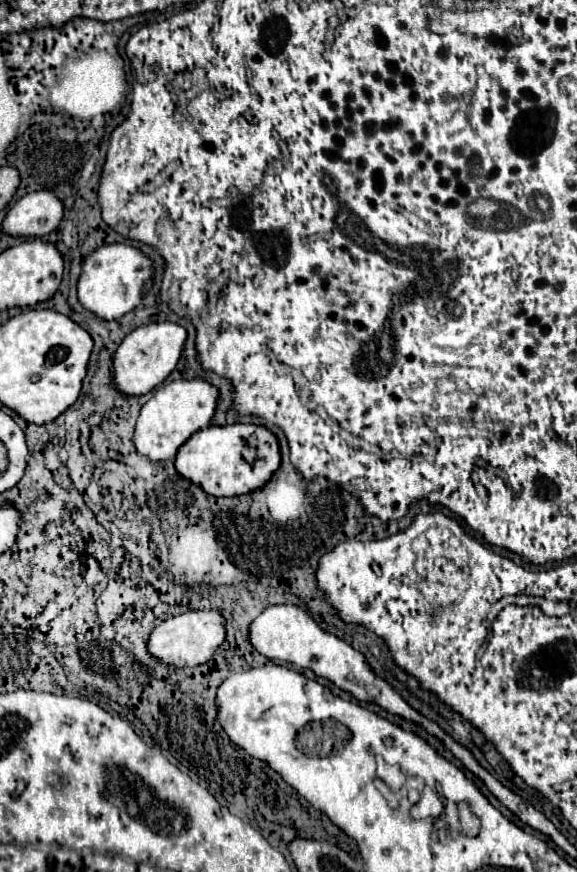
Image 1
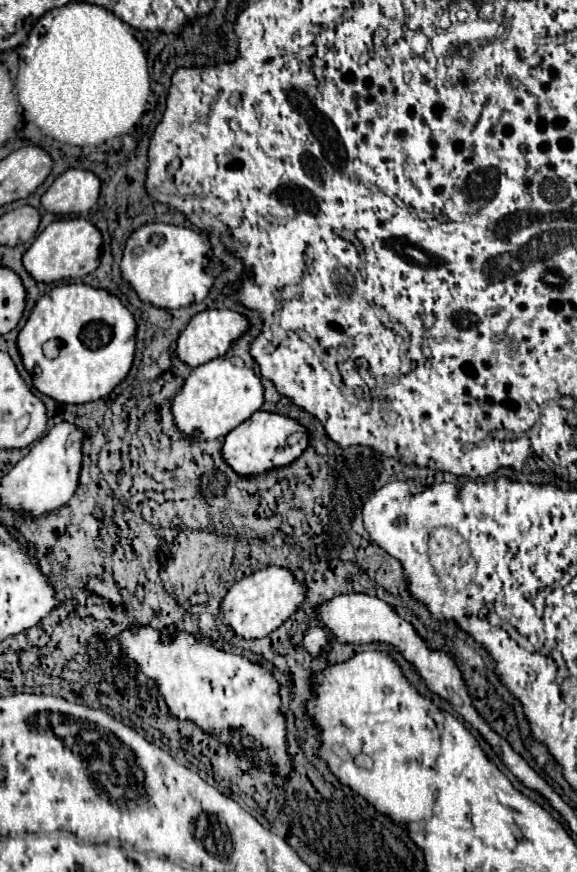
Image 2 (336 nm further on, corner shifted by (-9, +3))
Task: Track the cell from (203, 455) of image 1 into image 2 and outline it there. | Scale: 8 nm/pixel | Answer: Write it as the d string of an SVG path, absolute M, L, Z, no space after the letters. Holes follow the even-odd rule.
M256 411L250 419L246 419L242 425L238 425L234 431L226 435L224 441L224 461L242 477L264 473L274 467L282 467L292 463L302 455L302 451L308 447L308 429L298 423L292 417L268 413L268 411Z

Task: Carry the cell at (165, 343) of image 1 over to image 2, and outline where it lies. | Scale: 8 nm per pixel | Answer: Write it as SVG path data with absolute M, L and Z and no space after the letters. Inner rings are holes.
M208 309L202 311L198 315L194 315L188 323L188 327L180 333L178 339L178 347L176 347L176 355L180 357L180 361L184 361L190 367L198 367L204 365L216 357L226 355L226 351L232 347L232 343L236 339L240 339L246 331L250 329L250 321L230 309Z

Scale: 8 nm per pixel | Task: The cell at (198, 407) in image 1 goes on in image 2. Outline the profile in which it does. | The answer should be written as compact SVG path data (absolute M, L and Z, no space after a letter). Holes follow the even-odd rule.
M218 357L192 369L184 387L172 401L172 413L176 417L176 427L182 433L202 439L218 439L244 423L254 411L260 411L262 403L264 387L260 377L250 367L236 367L228 359Z

